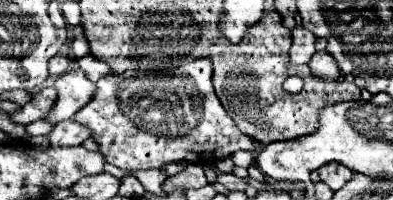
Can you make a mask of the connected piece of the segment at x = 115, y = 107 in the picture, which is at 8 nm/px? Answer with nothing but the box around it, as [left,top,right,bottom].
[74,59,252,169]

